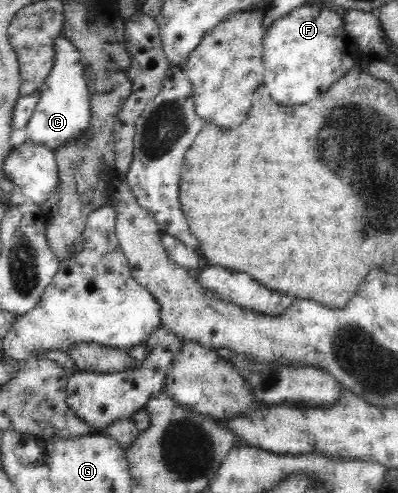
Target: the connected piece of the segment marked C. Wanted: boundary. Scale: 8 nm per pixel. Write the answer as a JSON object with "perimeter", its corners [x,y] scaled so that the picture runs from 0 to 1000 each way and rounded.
{"perimeter":[[[161,73],[133,79],[133,140],[101,176],[98,205],[68,247],[68,284],[113,294],[138,306],[168,290],[198,282],[219,266],[226,243],[226,193],[214,162],[214,132],[204,128],[201,103]]]}

